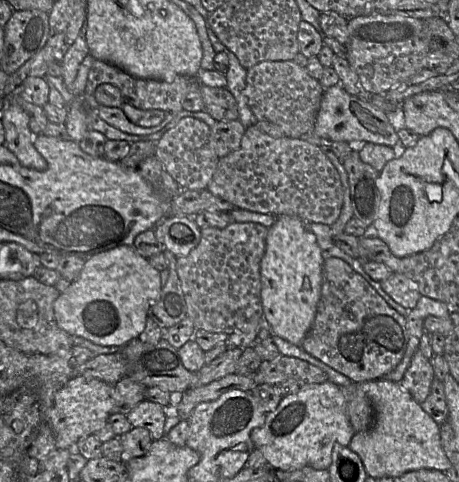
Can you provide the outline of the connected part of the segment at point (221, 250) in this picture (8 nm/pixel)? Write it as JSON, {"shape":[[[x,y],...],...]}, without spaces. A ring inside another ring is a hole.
{"shape":[[[231,222],[225,228],[201,229],[199,244],[186,256],[177,258],[177,274],[189,316],[196,330],[226,335],[254,329],[263,317],[261,301],[261,260],[266,249],[269,228],[254,222]]]}

